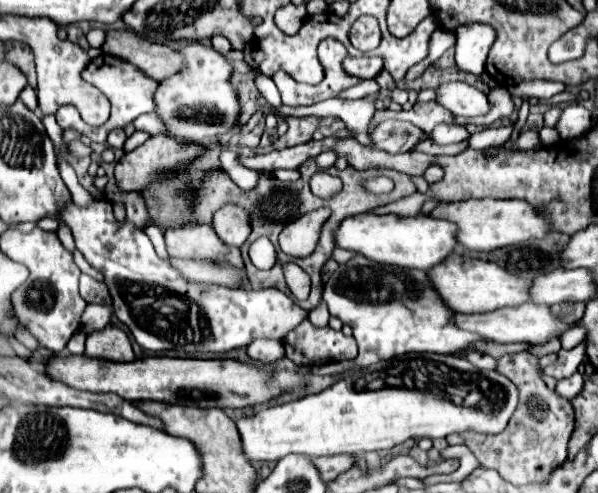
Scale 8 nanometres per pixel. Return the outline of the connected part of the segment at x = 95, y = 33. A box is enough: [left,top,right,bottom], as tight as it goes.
[85,28,105,48]

